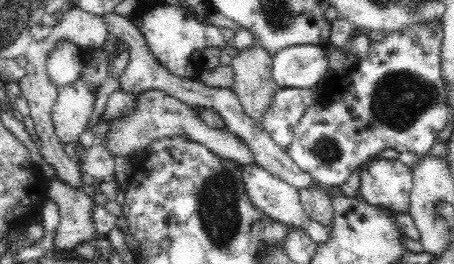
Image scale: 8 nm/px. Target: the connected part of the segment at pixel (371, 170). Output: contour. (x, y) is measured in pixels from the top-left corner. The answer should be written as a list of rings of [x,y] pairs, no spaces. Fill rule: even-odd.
[[[373,157],[360,166],[360,193],[357,196],[372,206],[385,208],[396,214],[406,214],[411,205],[412,190],[412,169],[399,159]]]

